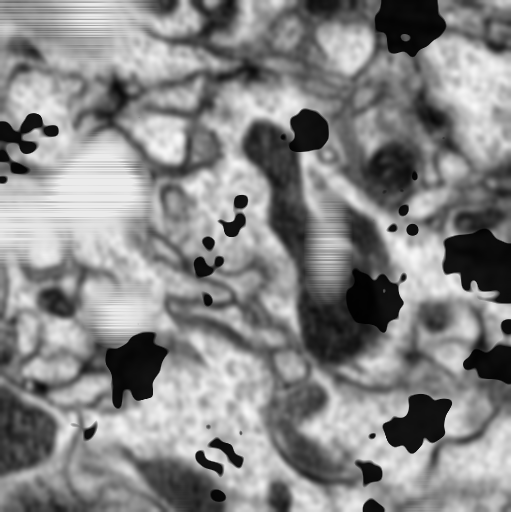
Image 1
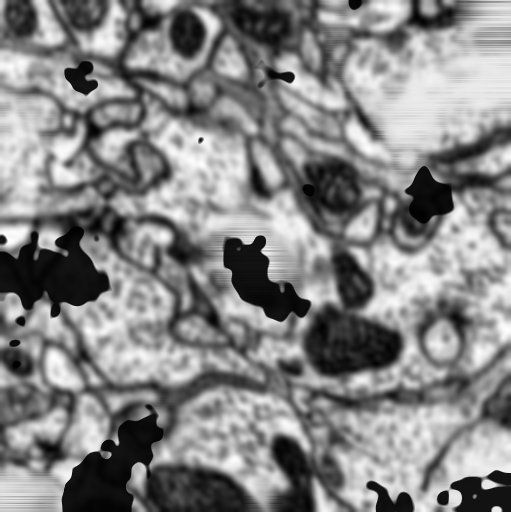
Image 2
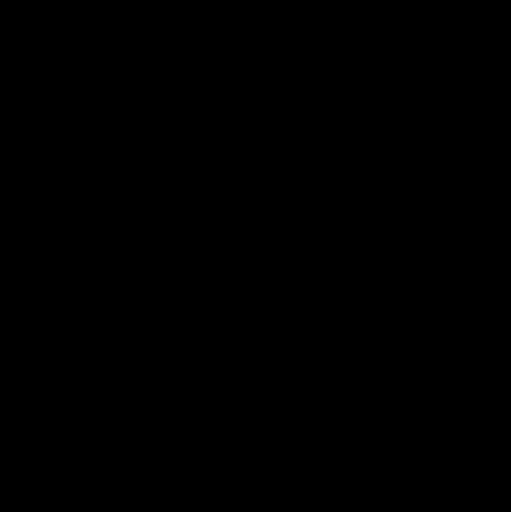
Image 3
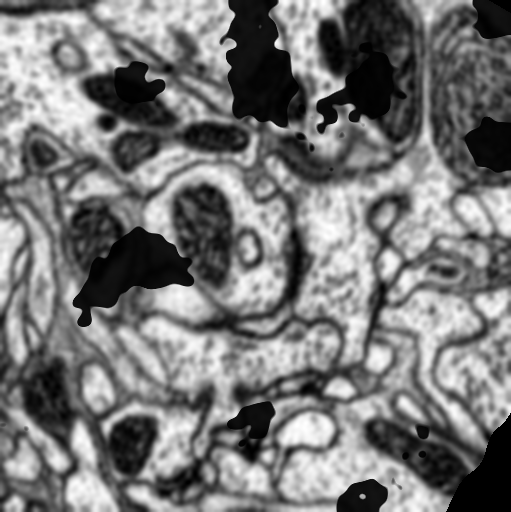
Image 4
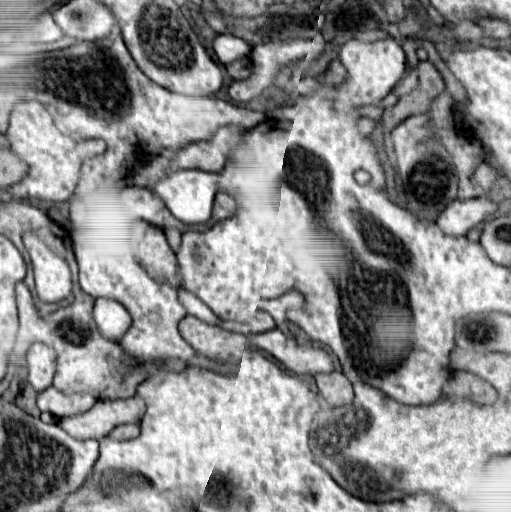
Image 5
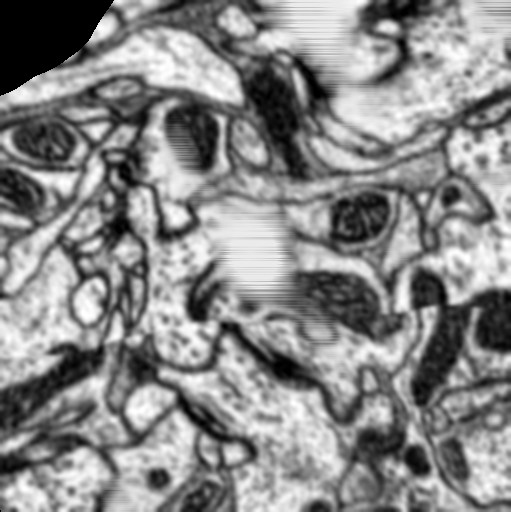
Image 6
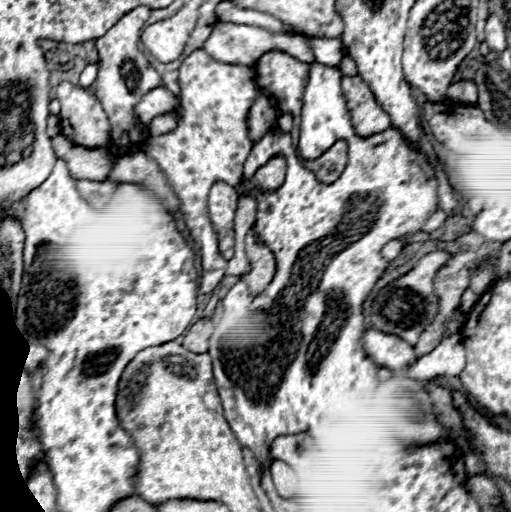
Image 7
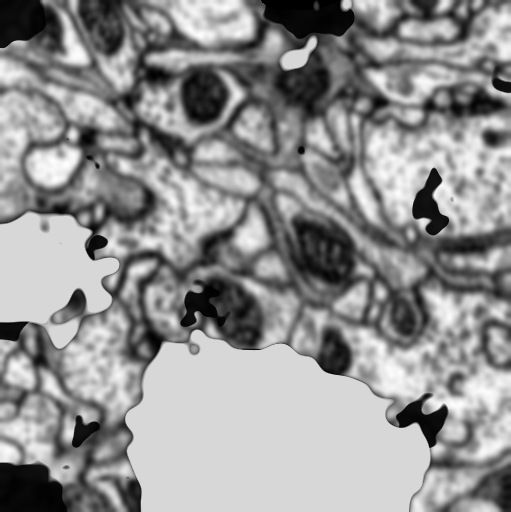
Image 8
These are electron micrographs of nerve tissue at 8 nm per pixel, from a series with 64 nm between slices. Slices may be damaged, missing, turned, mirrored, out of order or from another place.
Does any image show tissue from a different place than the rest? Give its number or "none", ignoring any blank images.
none

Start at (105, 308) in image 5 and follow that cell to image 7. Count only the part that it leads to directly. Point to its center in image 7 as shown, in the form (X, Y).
(162, 102)

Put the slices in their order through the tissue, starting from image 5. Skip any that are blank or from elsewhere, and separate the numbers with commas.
5, 1, 7, 2, 8, 4, 6

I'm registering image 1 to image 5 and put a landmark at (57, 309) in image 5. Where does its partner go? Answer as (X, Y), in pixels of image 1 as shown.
(47, 277)

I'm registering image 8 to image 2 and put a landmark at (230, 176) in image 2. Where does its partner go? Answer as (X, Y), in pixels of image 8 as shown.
(227, 222)

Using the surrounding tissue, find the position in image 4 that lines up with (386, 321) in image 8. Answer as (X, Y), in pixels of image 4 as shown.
(56, 160)

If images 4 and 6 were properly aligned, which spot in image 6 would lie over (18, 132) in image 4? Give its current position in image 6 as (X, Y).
(486, 184)

